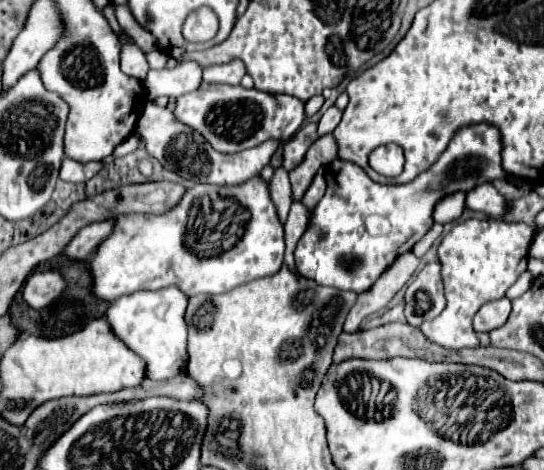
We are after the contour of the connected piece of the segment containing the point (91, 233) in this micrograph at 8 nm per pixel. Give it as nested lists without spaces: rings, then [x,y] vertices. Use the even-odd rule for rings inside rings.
[[[104,220],[104,222],[94,222],[82,230],[78,230],[78,236],[74,236],[66,248],[64,248],[64,256],[70,260],[82,260],[82,258],[90,258],[90,254],[94,254],[96,246],[102,242],[102,238],[106,238],[112,232],[112,222]]]

